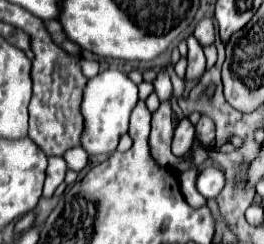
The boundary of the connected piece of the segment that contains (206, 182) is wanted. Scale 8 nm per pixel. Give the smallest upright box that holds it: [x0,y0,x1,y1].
[197,168,225,198]

